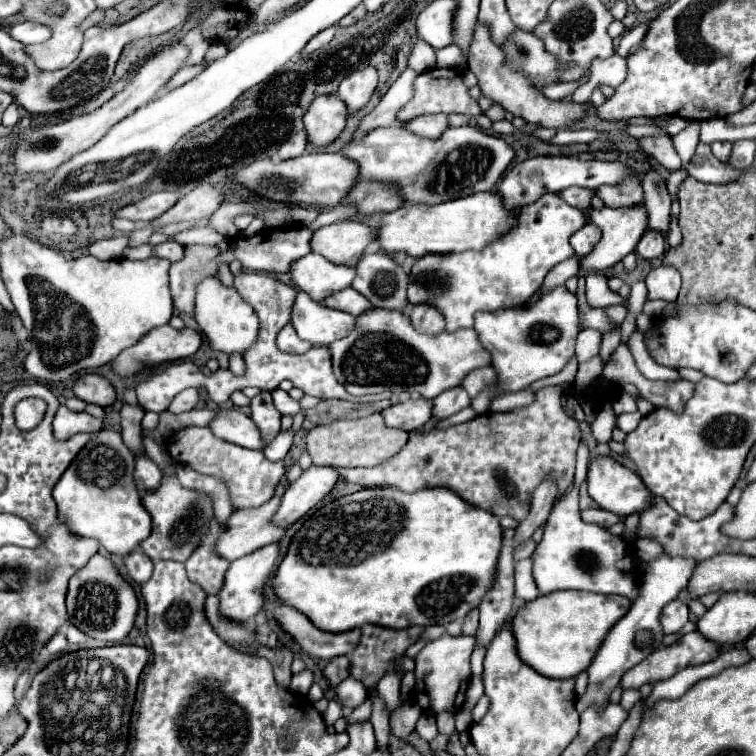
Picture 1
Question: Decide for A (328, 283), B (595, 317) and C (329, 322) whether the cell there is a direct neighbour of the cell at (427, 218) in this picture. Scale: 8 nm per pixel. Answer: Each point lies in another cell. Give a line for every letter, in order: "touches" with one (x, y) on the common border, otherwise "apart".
A: apart
B: apart
C: apart

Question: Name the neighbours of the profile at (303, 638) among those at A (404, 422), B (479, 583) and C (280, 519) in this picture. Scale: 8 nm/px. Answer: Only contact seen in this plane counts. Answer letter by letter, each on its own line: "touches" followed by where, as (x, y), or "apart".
A: apart
B: touches (313, 623)
C: apart

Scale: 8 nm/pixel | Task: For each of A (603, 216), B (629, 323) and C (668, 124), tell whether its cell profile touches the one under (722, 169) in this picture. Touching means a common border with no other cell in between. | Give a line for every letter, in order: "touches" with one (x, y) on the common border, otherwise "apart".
A: apart
B: apart
C: apart

